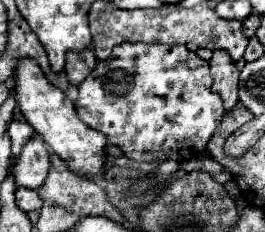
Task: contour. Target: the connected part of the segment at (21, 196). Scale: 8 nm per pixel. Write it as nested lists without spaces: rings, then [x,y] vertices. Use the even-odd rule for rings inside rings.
[[[18,187],[16,189],[16,205],[22,211],[30,213],[30,211],[38,211],[42,207],[42,201],[40,201],[40,197],[38,197],[36,191],[26,189],[26,187]]]

